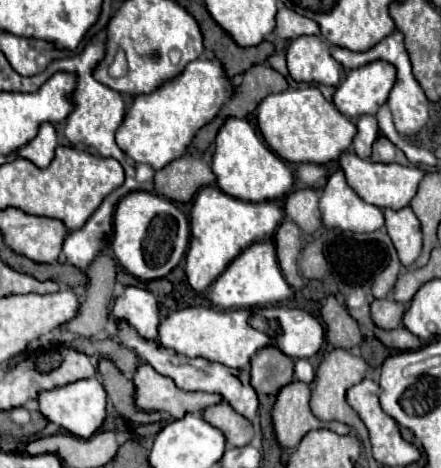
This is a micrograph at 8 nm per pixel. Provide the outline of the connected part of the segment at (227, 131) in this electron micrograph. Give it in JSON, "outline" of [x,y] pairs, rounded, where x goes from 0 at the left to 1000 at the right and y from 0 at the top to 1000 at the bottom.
{"outline":[[[512,254],[490,293],[481,365],[503,408],[531,417],[535,425],[558,425],[576,434],[644,421],[667,395],[667,374],[653,353],[599,301],[590,301],[576,271],[553,254]]]}

